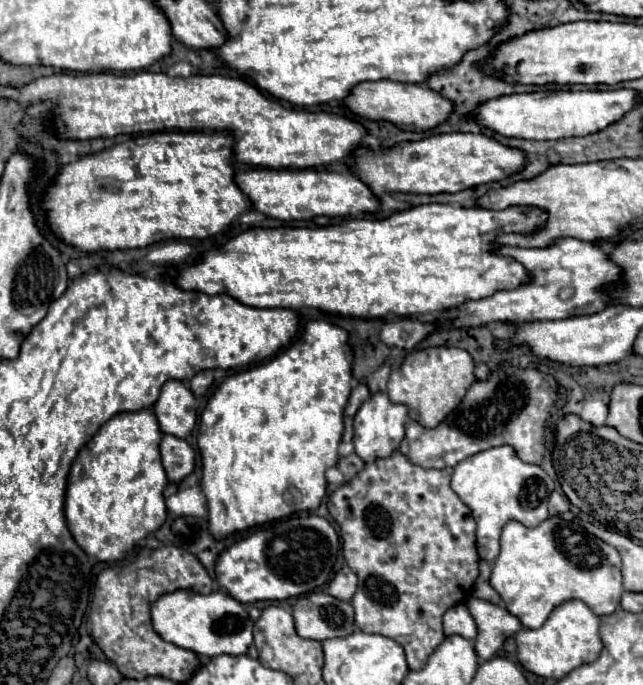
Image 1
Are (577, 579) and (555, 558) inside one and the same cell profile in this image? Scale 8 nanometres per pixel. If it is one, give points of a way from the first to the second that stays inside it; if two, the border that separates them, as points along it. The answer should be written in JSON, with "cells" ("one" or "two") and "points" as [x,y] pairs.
{"cells":"one","points":[[566,569]]}

